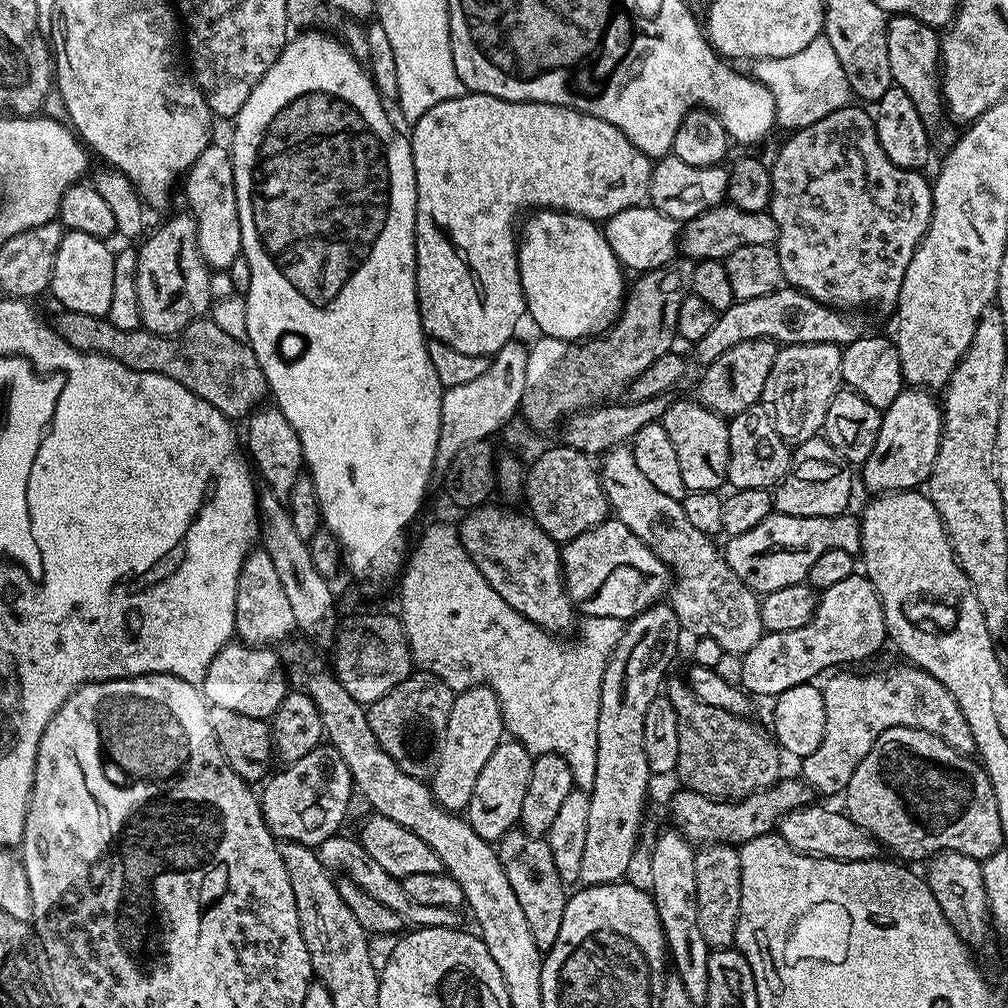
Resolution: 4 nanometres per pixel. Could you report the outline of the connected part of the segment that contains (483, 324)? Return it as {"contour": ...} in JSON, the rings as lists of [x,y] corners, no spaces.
{"contour":[[[465,91],[464,95],[438,102],[422,118],[418,118],[410,131],[412,145],[412,161],[416,175],[416,301],[420,307],[420,320],[424,323],[424,331],[431,339],[446,342],[446,346],[454,346],[462,354],[475,356],[496,355],[506,342],[517,335],[516,327],[520,319],[525,319],[526,305],[524,291],[520,281],[520,257],[518,255],[518,220],[519,212],[529,210],[555,210],[557,212],[573,212],[575,216],[587,216],[589,220],[603,222],[610,219],[618,210],[632,208],[636,204],[645,203],[650,190],[650,174],[653,161],[642,150],[638,150],[610,122],[602,118],[594,118],[577,108],[567,108],[561,104],[550,104],[540,100],[503,100],[490,94]]]}

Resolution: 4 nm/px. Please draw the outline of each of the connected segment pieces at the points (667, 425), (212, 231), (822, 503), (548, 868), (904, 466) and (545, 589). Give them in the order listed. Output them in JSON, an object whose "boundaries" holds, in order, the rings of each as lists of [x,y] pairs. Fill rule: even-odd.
{"boundaries":[[[[676,398],[666,410],[662,423],[678,454],[678,466],[682,470],[682,482],[689,492],[715,492],[725,487],[728,478],[730,438],[728,420],[702,406],[695,399]]],[[[217,142],[209,143],[186,173],[184,196],[188,199],[187,211],[196,220],[198,250],[205,264],[212,270],[227,270],[234,258],[242,255],[240,243],[242,230],[238,222],[238,202],[234,190],[234,166],[232,154]]],[[[823,438],[801,440],[792,452],[792,462],[788,465],[788,473],[774,488],[774,508],[782,514],[794,514],[802,518],[826,518],[842,516],[849,511],[848,503],[852,500],[852,472],[847,460],[844,460]]],[[[513,830],[505,834],[498,842],[500,861],[506,870],[506,878],[510,878],[510,886],[514,886],[514,895],[522,906],[526,922],[530,925],[530,934],[534,934],[534,942],[542,950],[547,950],[558,942],[558,929],[562,926],[562,910],[566,899],[566,885],[558,874],[558,866],[554,866],[554,854],[550,854],[550,846],[543,835],[532,836],[525,830]]],[[[915,386],[905,387],[903,392],[894,398],[888,408],[883,409],[880,417],[880,433],[878,442],[874,442],[874,450],[870,450],[870,458],[862,465],[864,484],[872,494],[887,494],[889,492],[911,492],[927,485],[928,476],[932,473],[934,458],[938,458],[938,442],[944,429],[944,417],[941,405],[931,391]]],[[[489,502],[471,509],[465,515],[468,517],[462,522],[459,521],[460,541],[466,554],[470,554],[474,566],[482,570],[482,578],[486,578],[486,582],[490,582],[490,586],[494,586],[494,590],[498,590],[498,594],[502,594],[502,598],[506,598],[506,602],[514,606],[514,610],[518,610],[518,614],[522,614],[547,632],[564,634],[572,624],[574,605],[564,588],[564,574],[560,566],[561,545],[552,540],[550,534],[542,531],[531,515],[523,511],[511,512],[508,508],[495,508],[494,505],[495,503]]]]}

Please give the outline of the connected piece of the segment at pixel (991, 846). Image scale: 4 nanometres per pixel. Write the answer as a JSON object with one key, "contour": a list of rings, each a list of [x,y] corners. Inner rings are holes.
{"contour":[[[891,728],[878,734],[842,799],[846,815],[904,862],[924,862],[937,852],[970,854],[988,862],[1006,844],[994,786],[984,765],[926,730]]]}

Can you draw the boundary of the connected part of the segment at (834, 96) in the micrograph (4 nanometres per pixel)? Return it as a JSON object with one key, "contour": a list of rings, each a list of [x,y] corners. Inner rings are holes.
{"contour":[[[822,34],[816,36],[814,42],[806,46],[806,50],[798,50],[798,54],[790,54],[786,58],[757,60],[754,68],[754,79],[766,86],[766,90],[770,90],[774,98],[776,123],[781,129],[805,128],[849,103],[850,89],[842,70],[842,62],[838,62],[834,46],[830,46],[830,42]]]}

